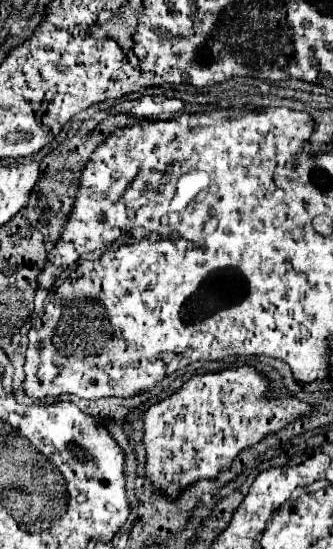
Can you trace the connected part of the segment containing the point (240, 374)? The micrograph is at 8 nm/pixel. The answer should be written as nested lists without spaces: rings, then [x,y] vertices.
[[[250,366],[228,368],[216,374],[198,374],[186,382],[176,394],[152,404],[144,412],[144,444],[146,444],[146,476],[154,486],[160,486],[168,496],[176,498],[180,490],[202,478],[214,478],[222,468],[228,468],[240,450],[256,444],[270,432],[278,432],[286,424],[310,412],[310,406],[294,400],[268,394],[268,382]]]

